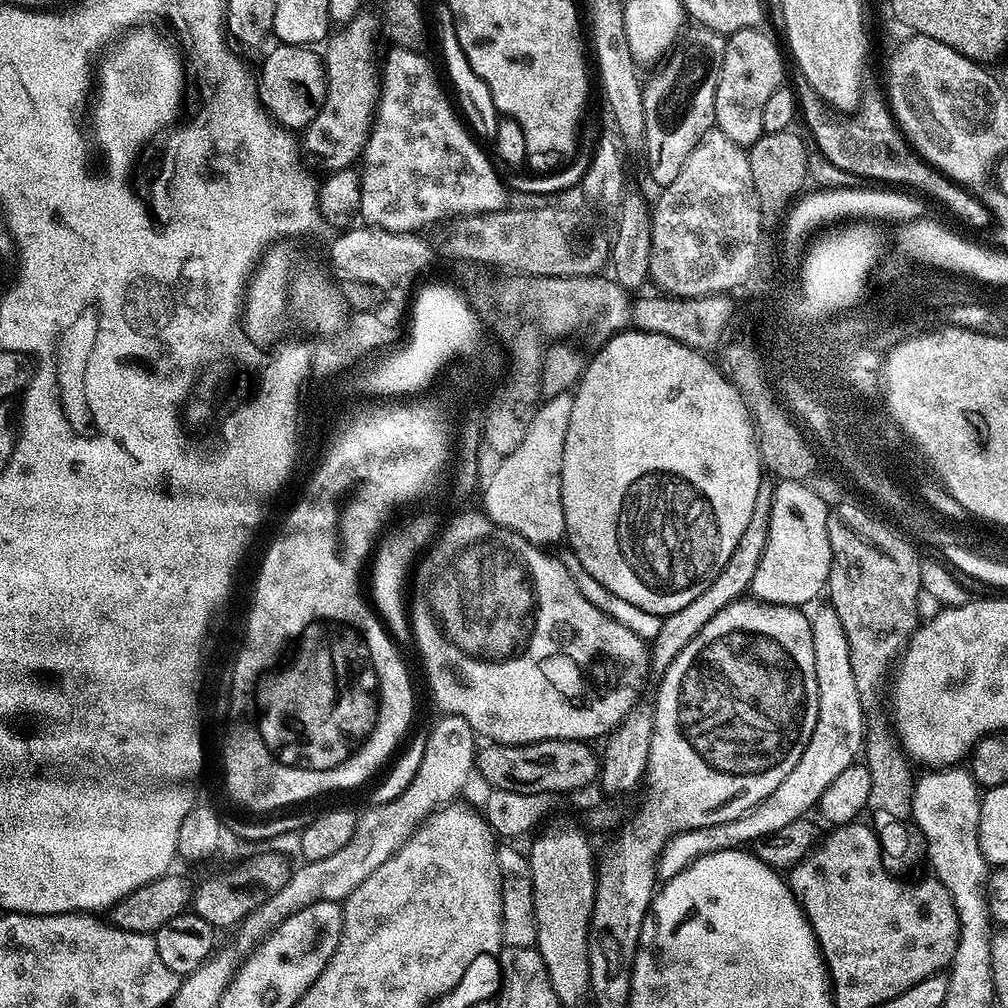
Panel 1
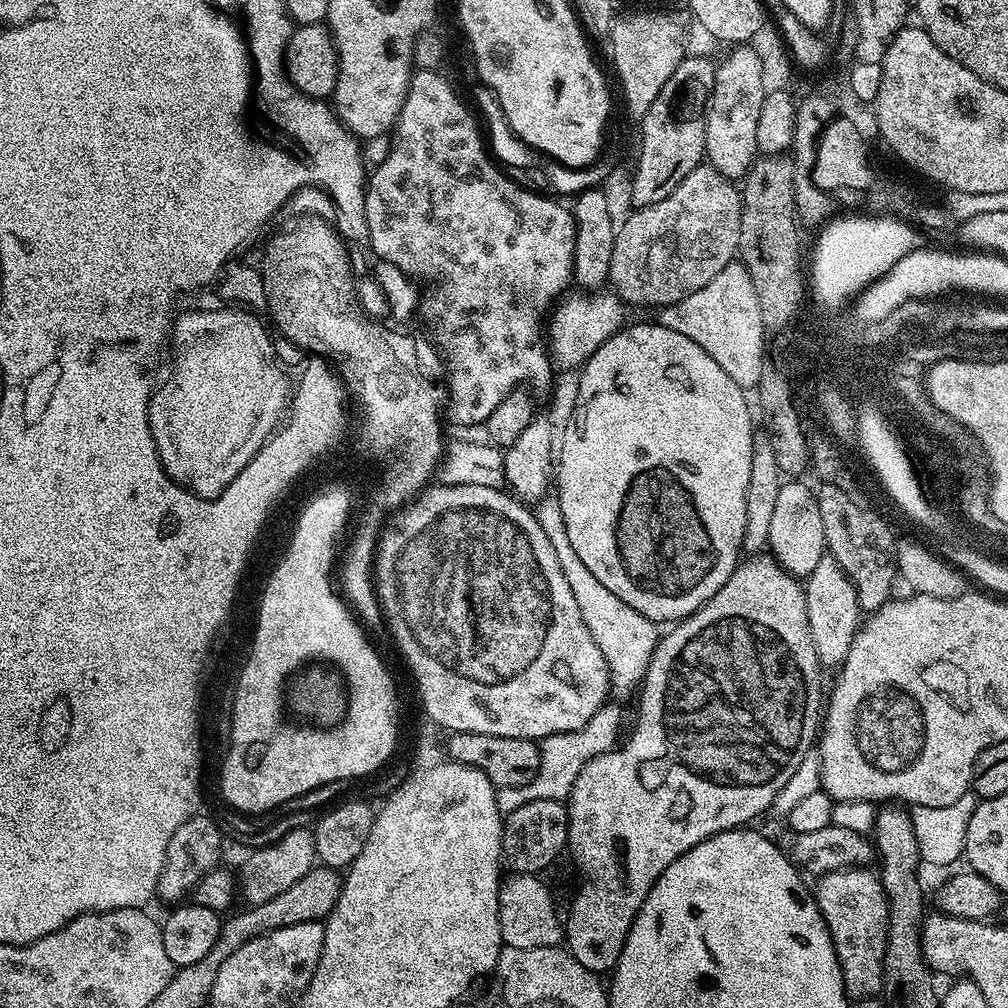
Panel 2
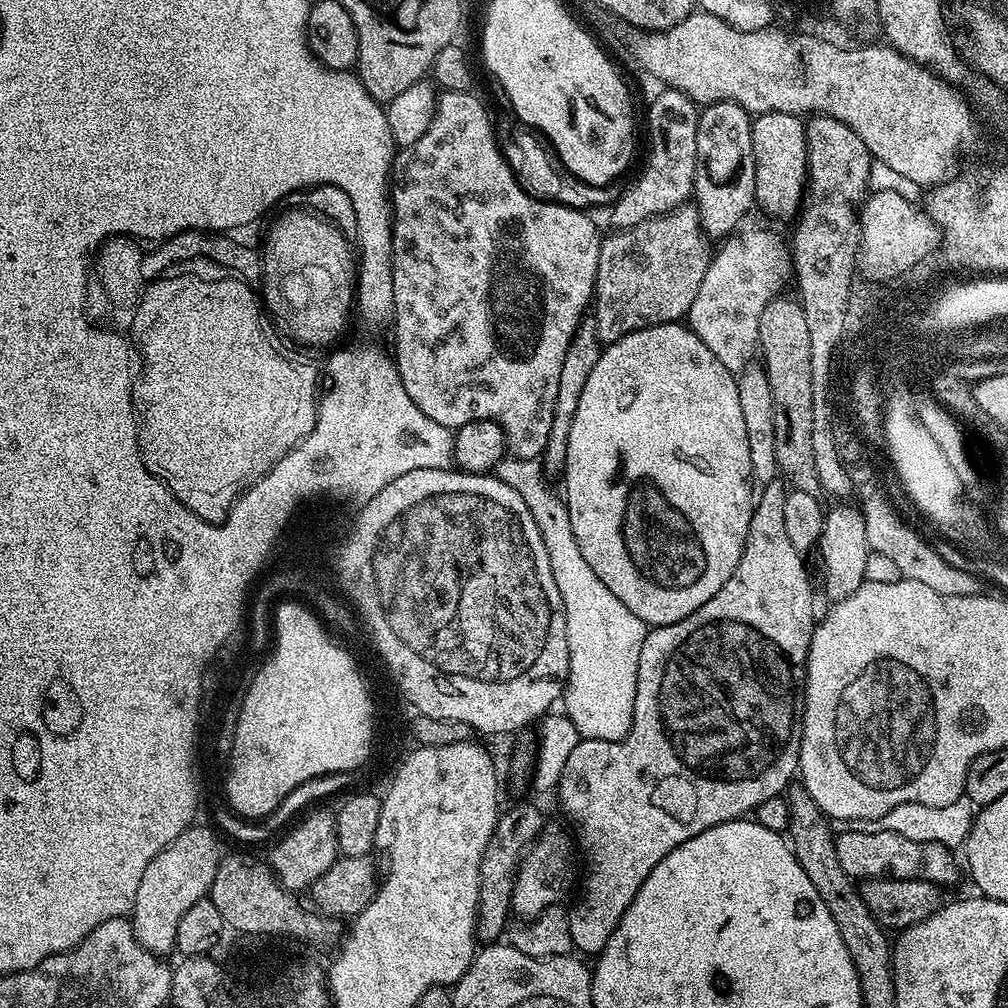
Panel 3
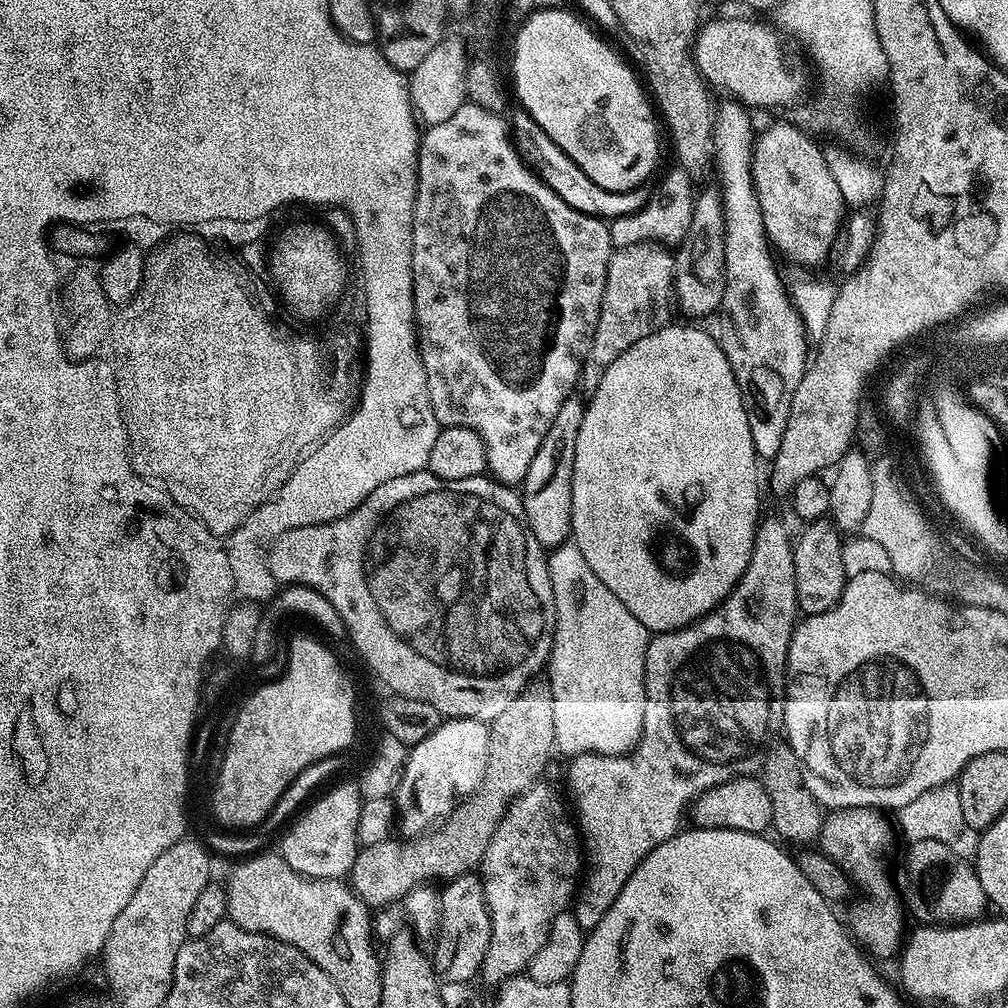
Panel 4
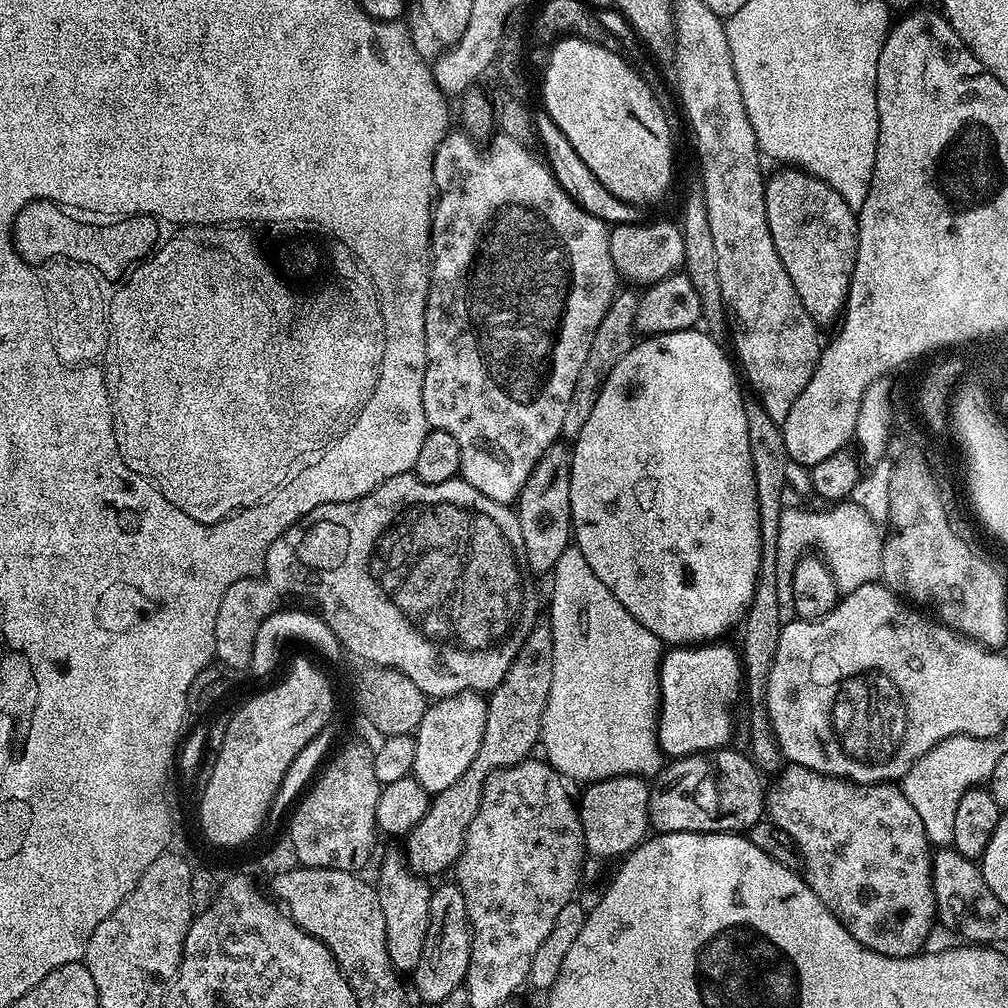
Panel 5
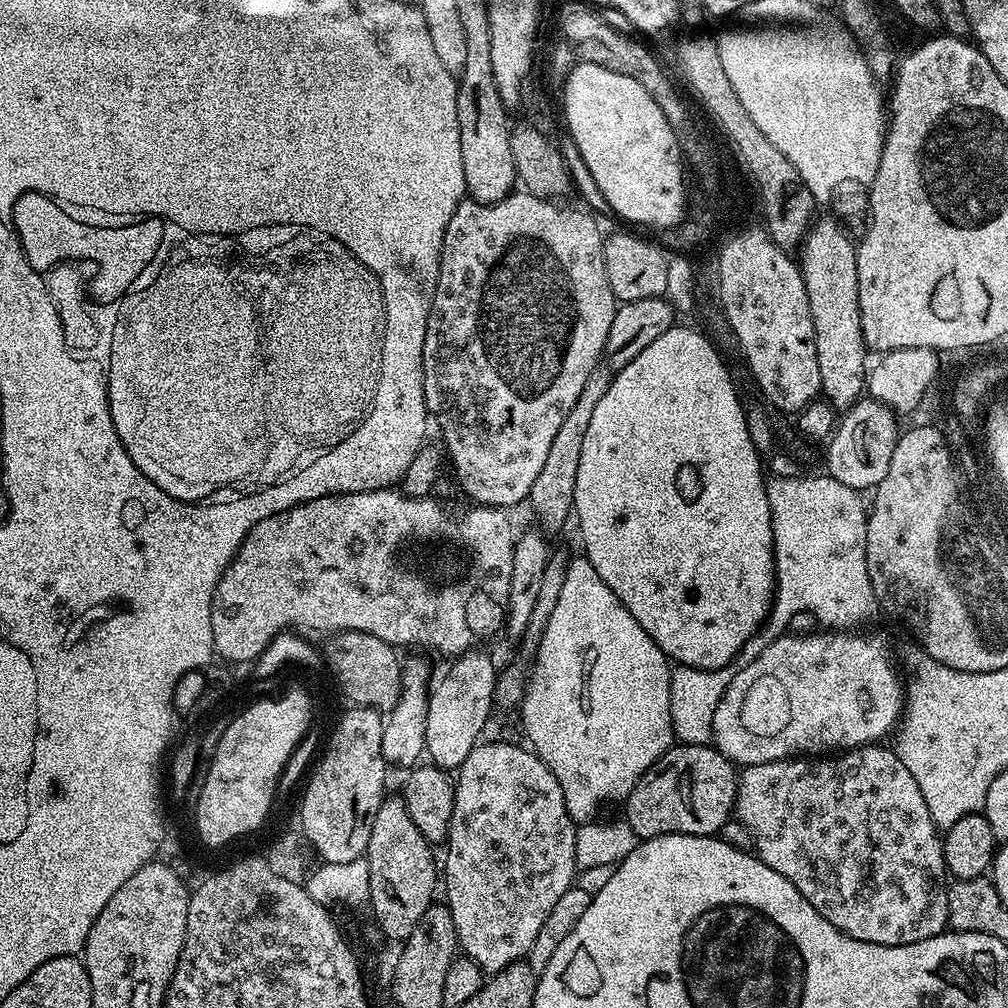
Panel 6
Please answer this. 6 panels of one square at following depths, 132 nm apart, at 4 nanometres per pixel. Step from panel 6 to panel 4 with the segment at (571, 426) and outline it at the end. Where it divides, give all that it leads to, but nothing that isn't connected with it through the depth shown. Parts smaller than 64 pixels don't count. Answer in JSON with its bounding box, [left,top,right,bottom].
[578,240,675,394]

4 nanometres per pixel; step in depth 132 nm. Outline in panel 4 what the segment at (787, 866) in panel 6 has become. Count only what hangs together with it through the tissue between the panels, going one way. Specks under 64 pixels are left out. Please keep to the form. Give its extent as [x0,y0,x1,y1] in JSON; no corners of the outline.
[818,808,906,957]

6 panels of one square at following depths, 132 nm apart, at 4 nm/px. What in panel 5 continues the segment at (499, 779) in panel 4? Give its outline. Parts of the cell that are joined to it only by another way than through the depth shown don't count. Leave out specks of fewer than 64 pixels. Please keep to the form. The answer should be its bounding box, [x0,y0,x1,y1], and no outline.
[406,622,554,878]

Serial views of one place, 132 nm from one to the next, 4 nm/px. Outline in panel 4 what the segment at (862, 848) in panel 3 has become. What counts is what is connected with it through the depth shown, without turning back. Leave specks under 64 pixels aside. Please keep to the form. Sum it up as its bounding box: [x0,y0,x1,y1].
[894,840,989,924]

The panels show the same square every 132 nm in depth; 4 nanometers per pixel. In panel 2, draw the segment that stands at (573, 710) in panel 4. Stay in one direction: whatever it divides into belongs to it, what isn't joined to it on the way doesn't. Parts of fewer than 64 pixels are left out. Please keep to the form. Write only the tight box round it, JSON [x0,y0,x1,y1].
[535,494,662,702]

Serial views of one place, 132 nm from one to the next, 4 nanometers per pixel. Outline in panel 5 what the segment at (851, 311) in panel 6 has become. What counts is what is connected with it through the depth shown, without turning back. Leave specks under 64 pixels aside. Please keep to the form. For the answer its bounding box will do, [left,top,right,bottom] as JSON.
[764,166,857,326]

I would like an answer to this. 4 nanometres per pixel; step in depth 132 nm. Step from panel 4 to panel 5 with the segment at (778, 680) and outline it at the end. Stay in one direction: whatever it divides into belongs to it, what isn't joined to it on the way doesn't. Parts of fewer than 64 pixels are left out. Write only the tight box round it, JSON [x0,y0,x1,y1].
[578,642,745,860]

